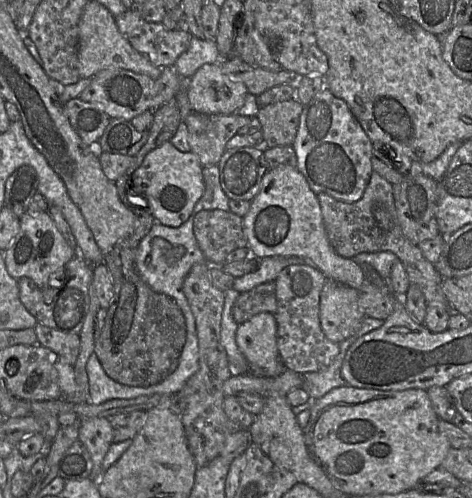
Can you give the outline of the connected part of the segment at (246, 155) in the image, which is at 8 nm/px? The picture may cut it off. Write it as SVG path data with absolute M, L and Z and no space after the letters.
M242 147L225 150L218 166L221 186L229 199L251 202L260 192L262 179L269 170L264 158L264 149Z

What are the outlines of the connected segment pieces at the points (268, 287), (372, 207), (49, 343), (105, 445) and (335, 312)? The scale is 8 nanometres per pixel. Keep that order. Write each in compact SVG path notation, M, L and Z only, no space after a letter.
M272 281L241 293L233 306L233 317L241 325L257 314L268 312L275 315L276 311L276 285Z
M373 171L363 196L356 202L346 203L337 200L326 193L319 193L317 196L329 242L337 254L344 258L353 259L360 253L390 251L402 262L410 284L417 285L420 288L425 296L427 306L443 307L451 311L447 298L442 290L442 276L435 269L435 266L423 256L418 245L412 243L403 234L397 217L393 196L393 185L391 183Z
M39 323L34 330L41 346L54 351L69 365L74 366L80 351L79 334L64 333Z
M81 418L78 440L88 450L93 468L90 479L98 482L102 471L103 459L113 443L113 427L108 418Z
M327 280L320 296L320 324L325 336L332 342L340 343L355 334L365 318L358 304L357 289L334 280Z

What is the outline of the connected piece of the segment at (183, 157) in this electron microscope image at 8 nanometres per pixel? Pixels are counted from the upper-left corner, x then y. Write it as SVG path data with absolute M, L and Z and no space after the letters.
M170 141L148 153L131 179L146 195L148 209L152 208L156 222L169 227L177 228L187 222L205 191L203 166L198 156L191 151L179 151Z

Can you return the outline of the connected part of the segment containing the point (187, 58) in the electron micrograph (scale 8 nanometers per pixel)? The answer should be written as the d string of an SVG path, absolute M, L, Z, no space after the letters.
M192 36L188 49L178 57L174 69L182 78L189 79L201 66L221 61L215 39L199 39Z

